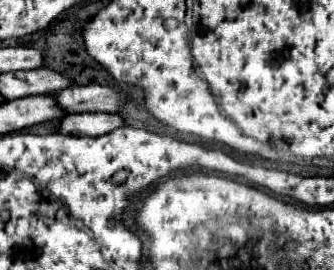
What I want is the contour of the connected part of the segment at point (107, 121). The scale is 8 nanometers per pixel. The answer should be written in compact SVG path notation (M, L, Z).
M69 114L61 120L59 132L69 136L101 136L123 124L119 114Z

